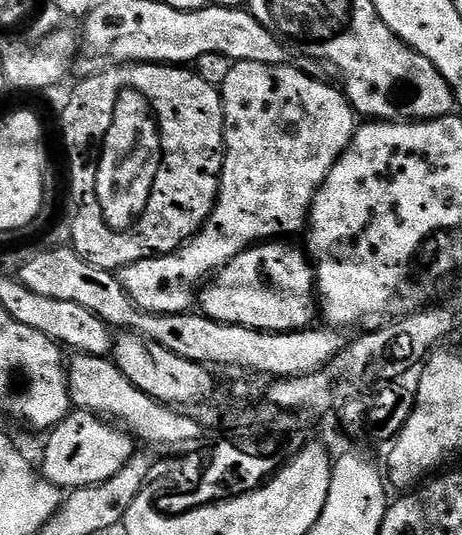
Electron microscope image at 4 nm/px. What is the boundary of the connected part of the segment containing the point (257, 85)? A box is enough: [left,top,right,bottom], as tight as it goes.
[118,61,358,315]

